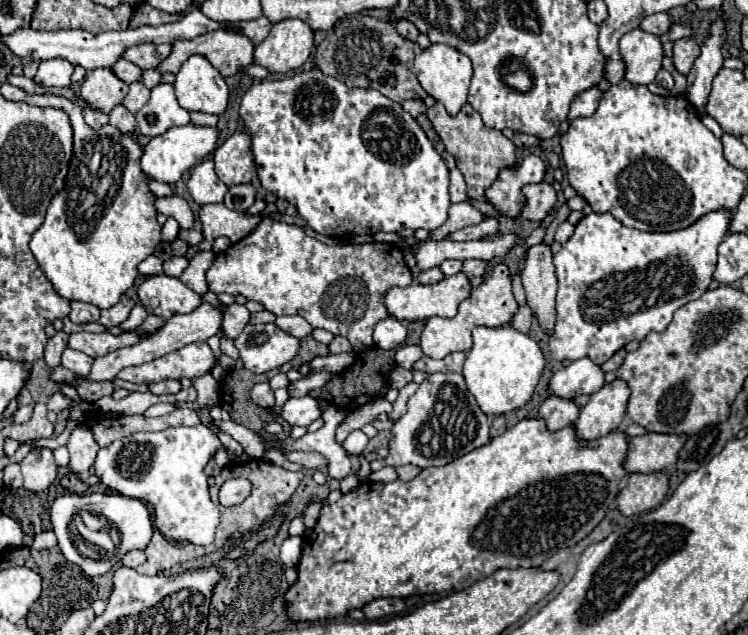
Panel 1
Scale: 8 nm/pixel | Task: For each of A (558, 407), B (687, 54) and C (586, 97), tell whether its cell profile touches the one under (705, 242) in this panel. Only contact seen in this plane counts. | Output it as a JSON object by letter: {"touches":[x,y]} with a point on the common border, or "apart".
{"A":"apart","B":"apart","C":"apart"}

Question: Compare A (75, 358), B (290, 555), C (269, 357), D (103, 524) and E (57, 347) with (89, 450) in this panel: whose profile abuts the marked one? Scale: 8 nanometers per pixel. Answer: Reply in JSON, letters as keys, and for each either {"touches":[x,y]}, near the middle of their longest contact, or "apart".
{"A":"apart","B":"apart","C":"apart","D":"apart","E":"apart"}

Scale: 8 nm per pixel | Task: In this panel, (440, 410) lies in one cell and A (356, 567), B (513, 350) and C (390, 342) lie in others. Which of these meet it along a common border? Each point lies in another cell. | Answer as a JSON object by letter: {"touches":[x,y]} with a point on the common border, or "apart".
{"A":{"touches":[456,457]},"B":{"touches":[474,397]},"C":"apart"}

